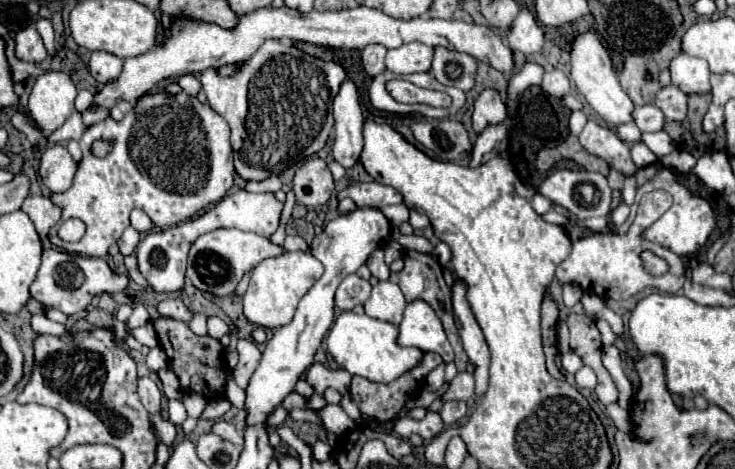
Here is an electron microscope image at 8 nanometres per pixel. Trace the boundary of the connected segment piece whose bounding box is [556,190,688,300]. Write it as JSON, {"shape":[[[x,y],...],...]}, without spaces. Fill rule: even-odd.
{"shape":[[[664,190],[644,194],[638,204],[636,220],[634,220],[630,232],[626,236],[598,232],[598,234],[590,234],[588,238],[574,242],[570,256],[556,268],[558,280],[562,284],[578,282],[584,292],[596,294],[604,300],[626,300],[628,296],[634,296],[634,294],[642,292],[644,288],[658,288],[660,292],[666,292],[666,294],[680,292],[684,286],[684,280],[688,280],[688,270],[686,270],[684,260],[678,254],[670,252],[668,248],[662,248],[658,244],[652,244],[650,240],[644,240],[644,230],[650,228],[670,206],[672,206],[672,196]],[[642,250],[652,250],[654,254],[666,258],[670,264],[670,270],[658,278],[652,278],[650,274],[646,274],[642,270],[642,264],[638,262],[638,254]]]}

